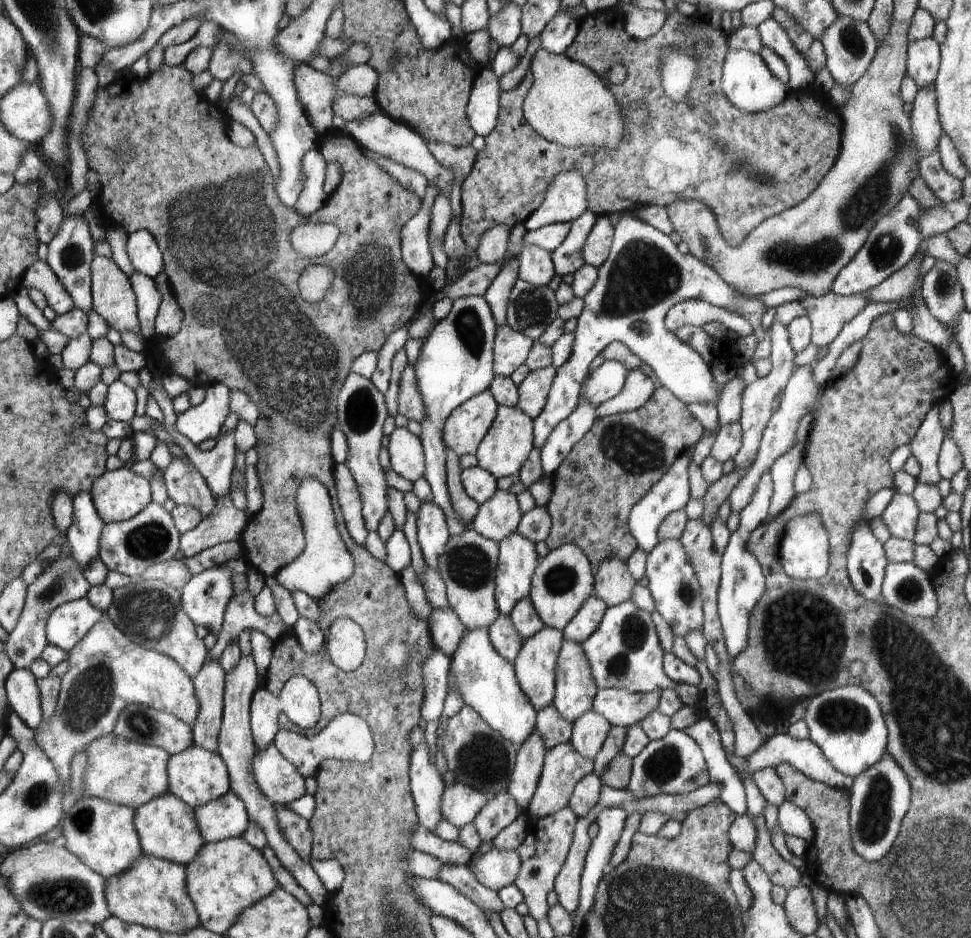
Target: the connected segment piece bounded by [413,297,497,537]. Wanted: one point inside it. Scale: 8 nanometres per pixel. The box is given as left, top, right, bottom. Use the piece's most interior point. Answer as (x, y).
(456, 360)

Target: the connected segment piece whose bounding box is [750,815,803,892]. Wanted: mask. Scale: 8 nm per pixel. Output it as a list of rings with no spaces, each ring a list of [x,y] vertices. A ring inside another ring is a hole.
[[[763,815],[750,818],[754,821],[757,830],[757,841],[753,850],[753,859],[764,869],[769,876],[770,886],[778,885],[787,892],[801,884],[803,870],[799,870],[778,855],[772,846],[771,834],[765,825]]]

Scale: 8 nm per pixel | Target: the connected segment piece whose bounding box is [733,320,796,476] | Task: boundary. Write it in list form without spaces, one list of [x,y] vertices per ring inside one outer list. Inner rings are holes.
[[[773,320],[773,323],[769,328],[769,332],[771,334],[771,355],[769,358],[772,363],[772,369],[768,375],[762,378],[758,377],[752,384],[749,384],[743,390],[742,412],[739,420],[743,432],[743,441],[740,450],[733,458],[735,464],[734,469],[740,471],[743,476],[745,475],[745,472],[750,470],[750,467],[753,465],[765,426],[768,424],[770,417],[773,415],[771,409],[772,401],[777,394],[783,391],[783,388],[787,385],[787,382],[790,380],[790,377],[796,367],[794,362],[795,352],[789,343],[787,326]]]

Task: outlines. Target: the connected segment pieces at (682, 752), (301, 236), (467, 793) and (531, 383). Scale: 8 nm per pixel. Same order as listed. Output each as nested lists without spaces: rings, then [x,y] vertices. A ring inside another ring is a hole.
[[[671,731],[660,740],[650,741],[633,758],[628,790],[635,798],[654,795],[683,795],[710,782],[707,764],[698,743],[684,731]]]
[[[306,223],[293,228],[289,239],[296,253],[312,258],[332,250],[338,233],[338,228],[332,223]]]
[[[462,783],[448,785],[441,798],[443,819],[461,829],[473,822],[473,818],[490,798],[492,795],[475,791]]]
[[[552,364],[543,369],[529,371],[528,376],[518,386],[516,406],[531,419],[535,419],[545,407],[557,368]]]

